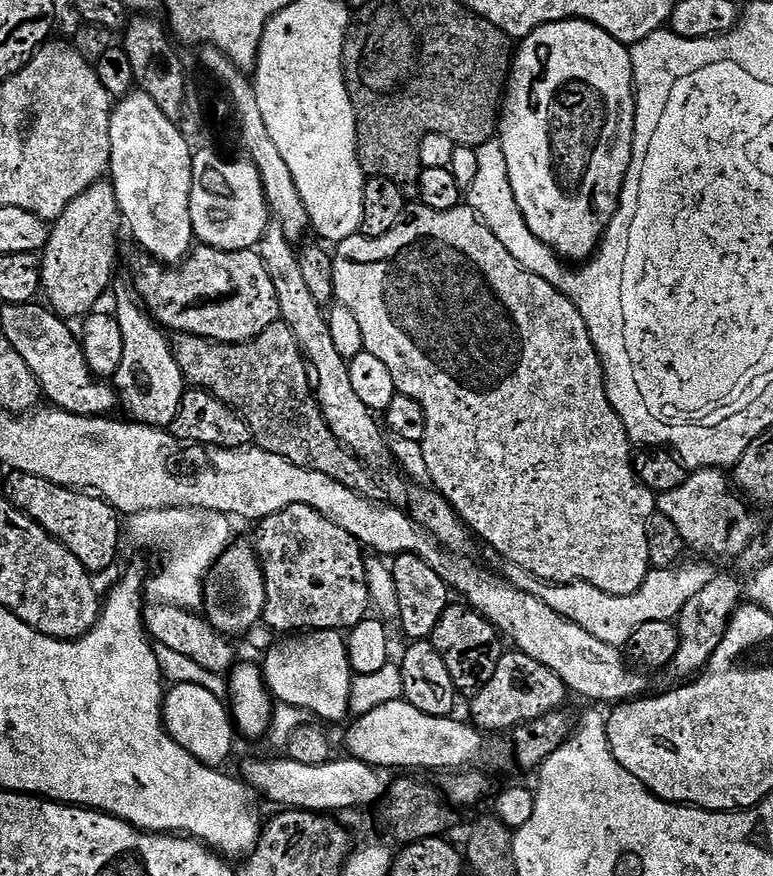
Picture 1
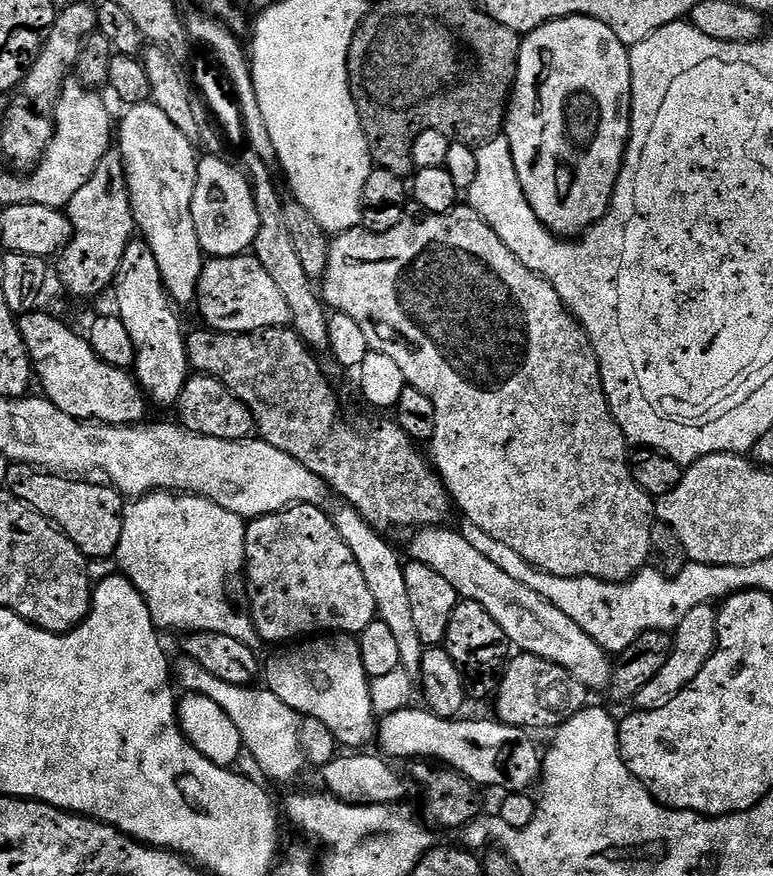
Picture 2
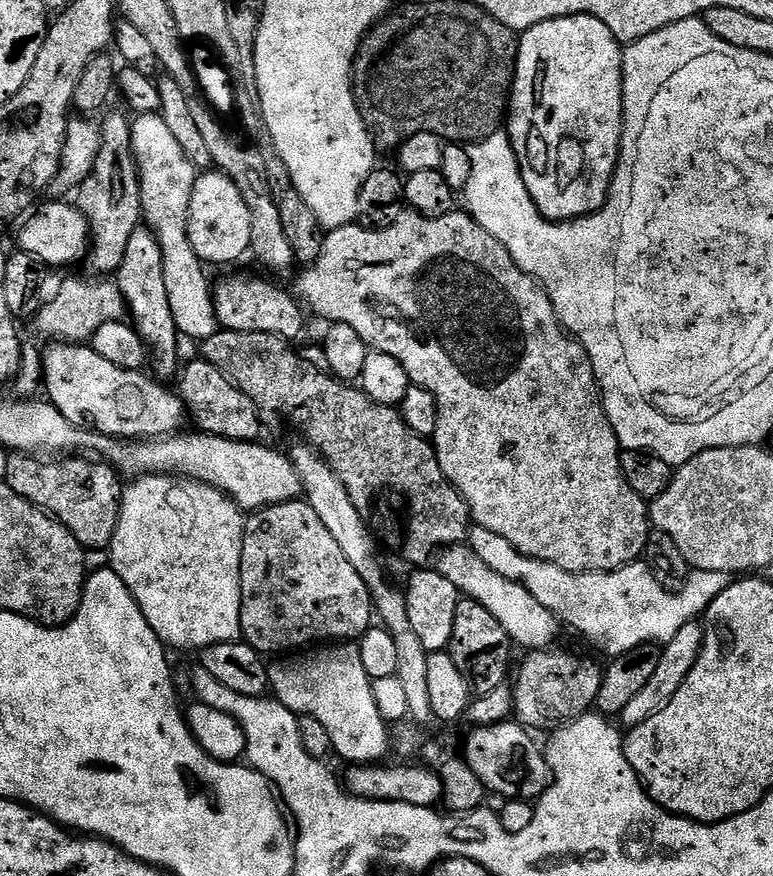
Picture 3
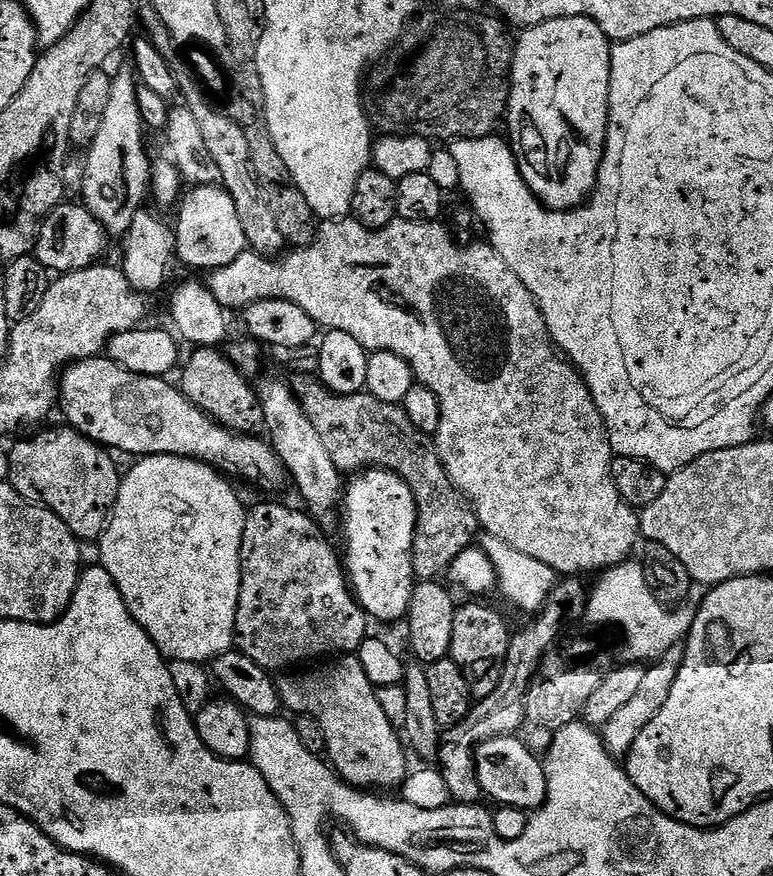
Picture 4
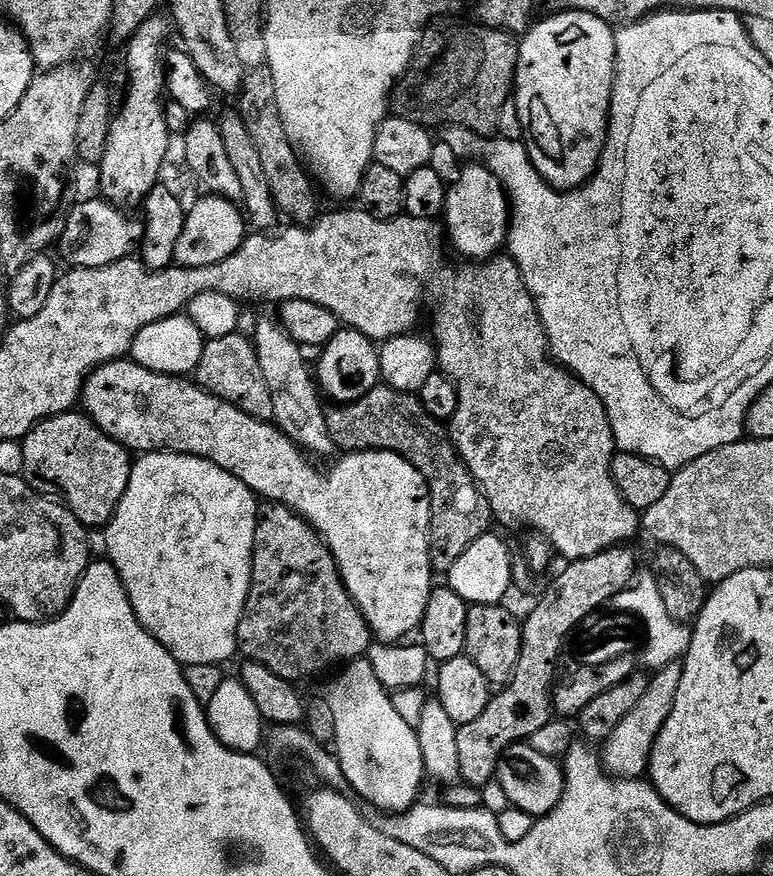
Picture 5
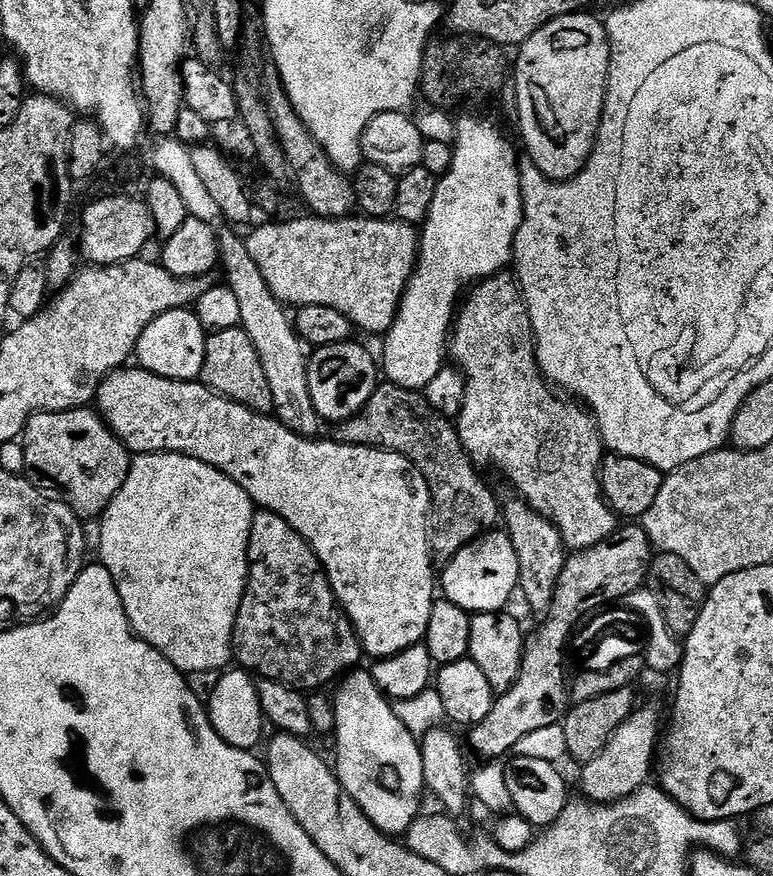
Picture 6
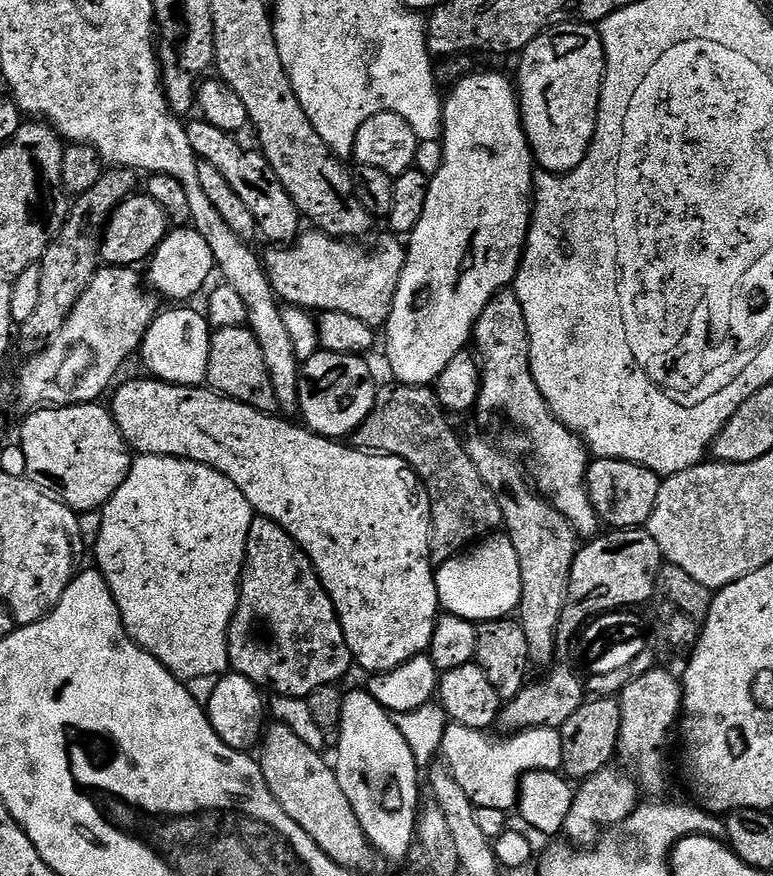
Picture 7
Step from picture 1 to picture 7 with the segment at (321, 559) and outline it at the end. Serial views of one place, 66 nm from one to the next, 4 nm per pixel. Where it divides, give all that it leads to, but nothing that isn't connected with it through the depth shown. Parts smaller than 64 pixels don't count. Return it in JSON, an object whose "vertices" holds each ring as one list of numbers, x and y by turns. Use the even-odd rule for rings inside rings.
{"vertices":[[256,516,250,526,244,573,240,575,240,601,228,627,228,663,235,675,245,676,261,690,269,688,269,693,277,696,305,698,319,687,339,685,340,679,354,668,340,619,310,558,282,526,265,516]]}

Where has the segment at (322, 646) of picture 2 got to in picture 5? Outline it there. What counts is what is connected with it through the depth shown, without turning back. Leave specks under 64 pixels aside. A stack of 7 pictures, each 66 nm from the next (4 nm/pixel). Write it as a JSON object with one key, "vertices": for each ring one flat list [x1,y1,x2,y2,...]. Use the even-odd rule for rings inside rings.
{"vertices":[[368,659,351,661,341,672,344,673,328,688,326,708,330,713,330,721,335,726,334,754,342,766,345,783,350,788,352,786,353,793,364,792,365,800,374,807,381,808,381,813,406,812,417,803,420,783,426,780,422,746,416,737,415,727,407,725,405,719,394,710,389,693,374,674]]}

